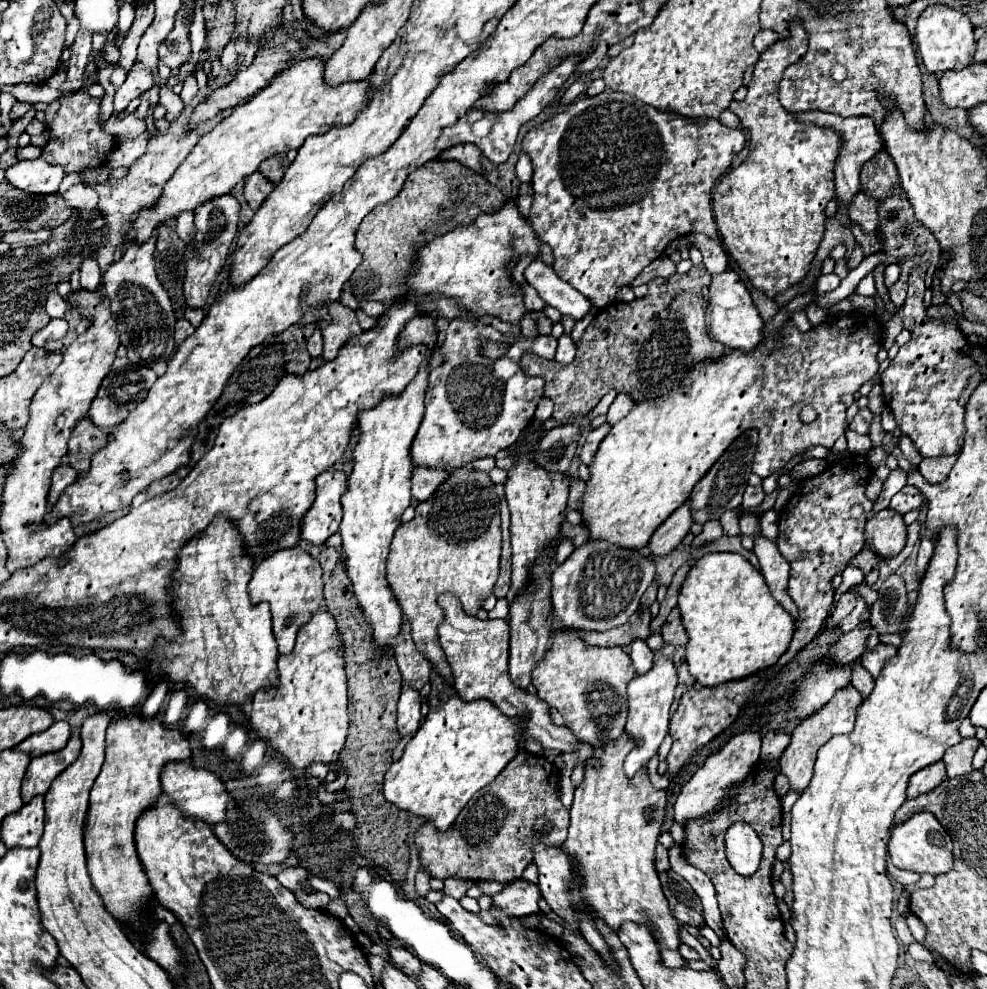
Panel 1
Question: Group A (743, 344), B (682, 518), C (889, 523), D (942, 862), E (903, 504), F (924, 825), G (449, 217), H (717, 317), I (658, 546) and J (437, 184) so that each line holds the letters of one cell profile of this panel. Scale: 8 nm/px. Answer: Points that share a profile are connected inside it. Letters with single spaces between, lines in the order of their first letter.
A H
B I
C
D F
E
G J

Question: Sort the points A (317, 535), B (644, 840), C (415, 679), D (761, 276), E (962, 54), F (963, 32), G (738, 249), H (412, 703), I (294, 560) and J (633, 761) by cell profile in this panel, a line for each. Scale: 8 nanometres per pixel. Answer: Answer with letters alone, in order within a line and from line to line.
A
B
C
D G
E F
H
I
J

